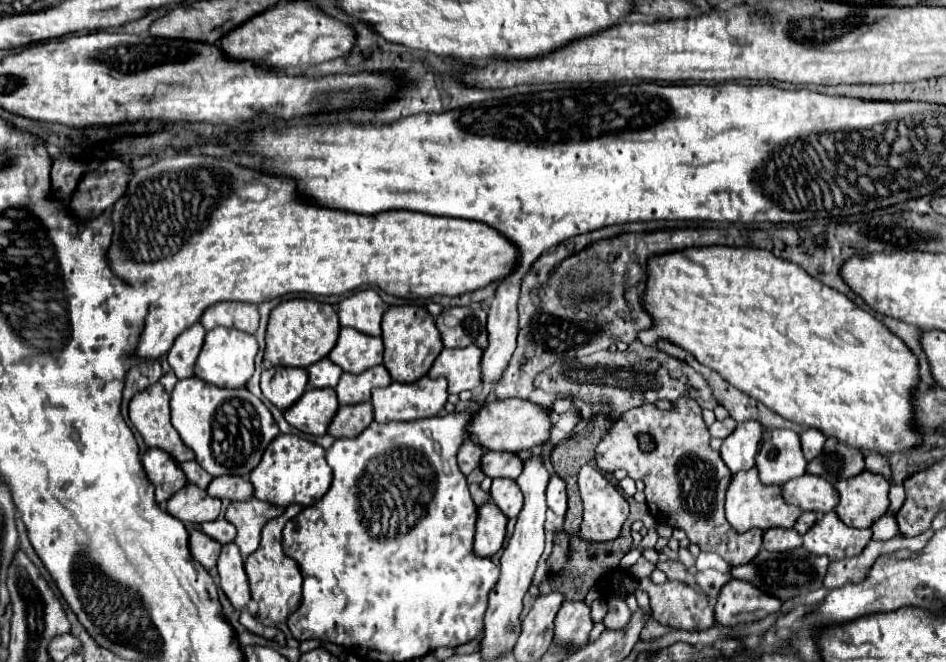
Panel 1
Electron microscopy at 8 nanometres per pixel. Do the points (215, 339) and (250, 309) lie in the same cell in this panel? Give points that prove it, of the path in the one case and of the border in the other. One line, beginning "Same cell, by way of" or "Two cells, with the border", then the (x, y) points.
Two cells, with the border (207, 331), (213, 330), (217, 327), (226, 327), (235, 328), (236, 330), (241, 330), (242, 332), (247, 332), (248, 334), (254, 335)

